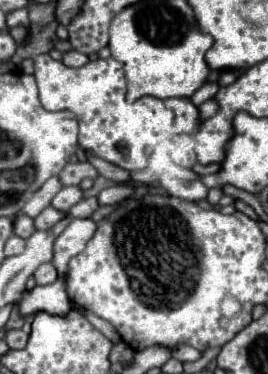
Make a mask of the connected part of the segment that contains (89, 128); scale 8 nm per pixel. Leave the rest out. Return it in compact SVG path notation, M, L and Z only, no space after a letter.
M40 54L34 58L34 68L42 106L46 110L74 112L80 124L80 146L128 172L144 170L148 166L148 142L156 142L164 134L196 134L202 126L200 110L188 98L160 100L142 96L128 102L128 82L126 77L124 79L122 66L114 58L98 58L86 66L70 68L58 60L52 60L48 54Z

